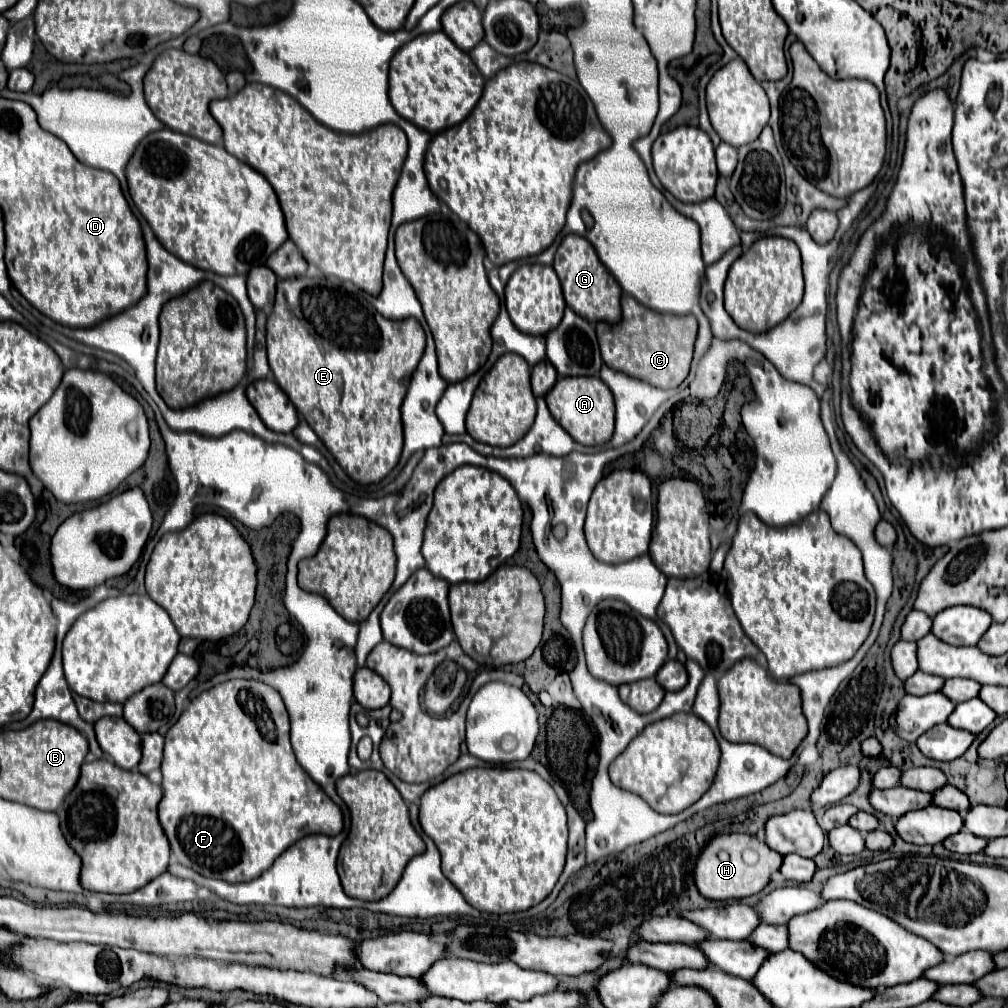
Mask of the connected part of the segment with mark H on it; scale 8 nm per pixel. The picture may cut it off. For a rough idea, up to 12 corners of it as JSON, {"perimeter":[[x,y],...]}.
{"perimeter":[[718,835],[694,869],[708,899],[760,893],[782,855],[764,841]]}

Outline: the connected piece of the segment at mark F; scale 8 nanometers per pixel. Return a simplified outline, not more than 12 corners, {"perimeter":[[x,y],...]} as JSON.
{"perimeter":[[230,679],[166,733],[176,859],[252,881],[344,829],[280,693]]}

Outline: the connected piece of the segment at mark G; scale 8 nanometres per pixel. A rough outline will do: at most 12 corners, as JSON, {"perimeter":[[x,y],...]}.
{"perimeter":[[566,235],[554,269],[580,317],[618,323],[622,287],[588,239]]}

